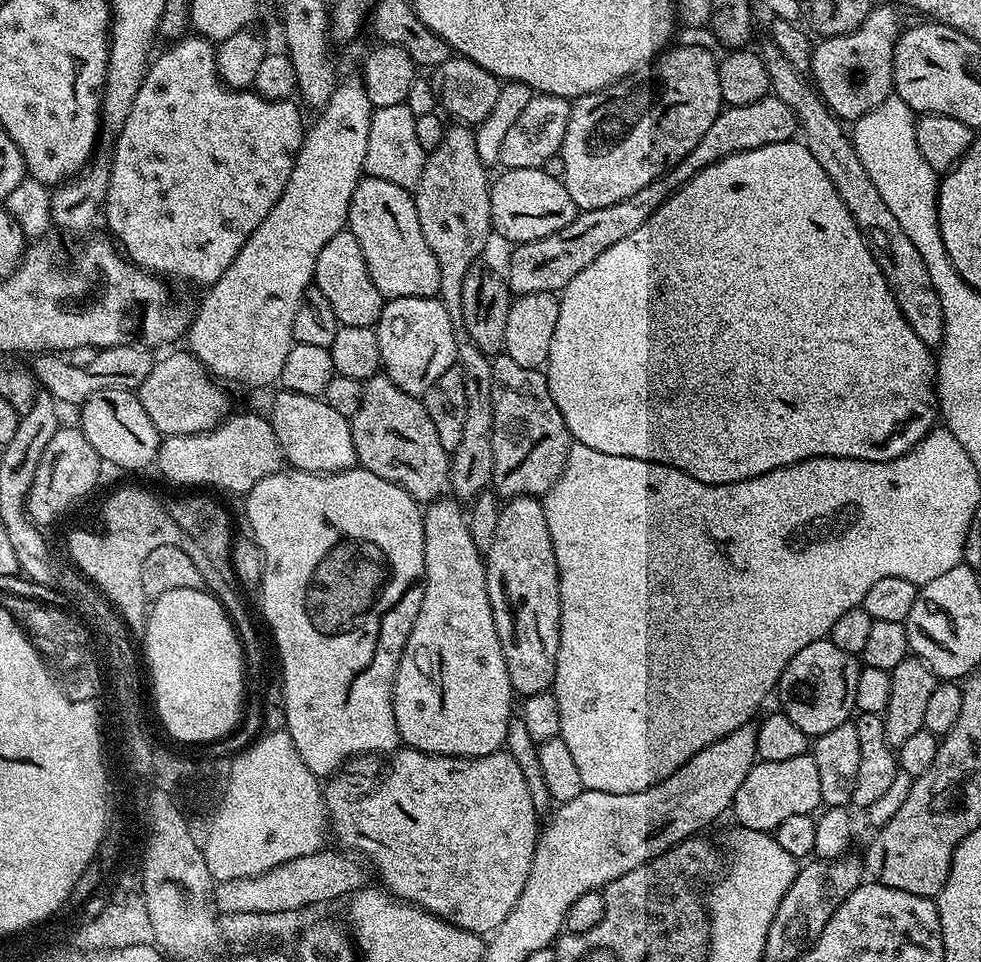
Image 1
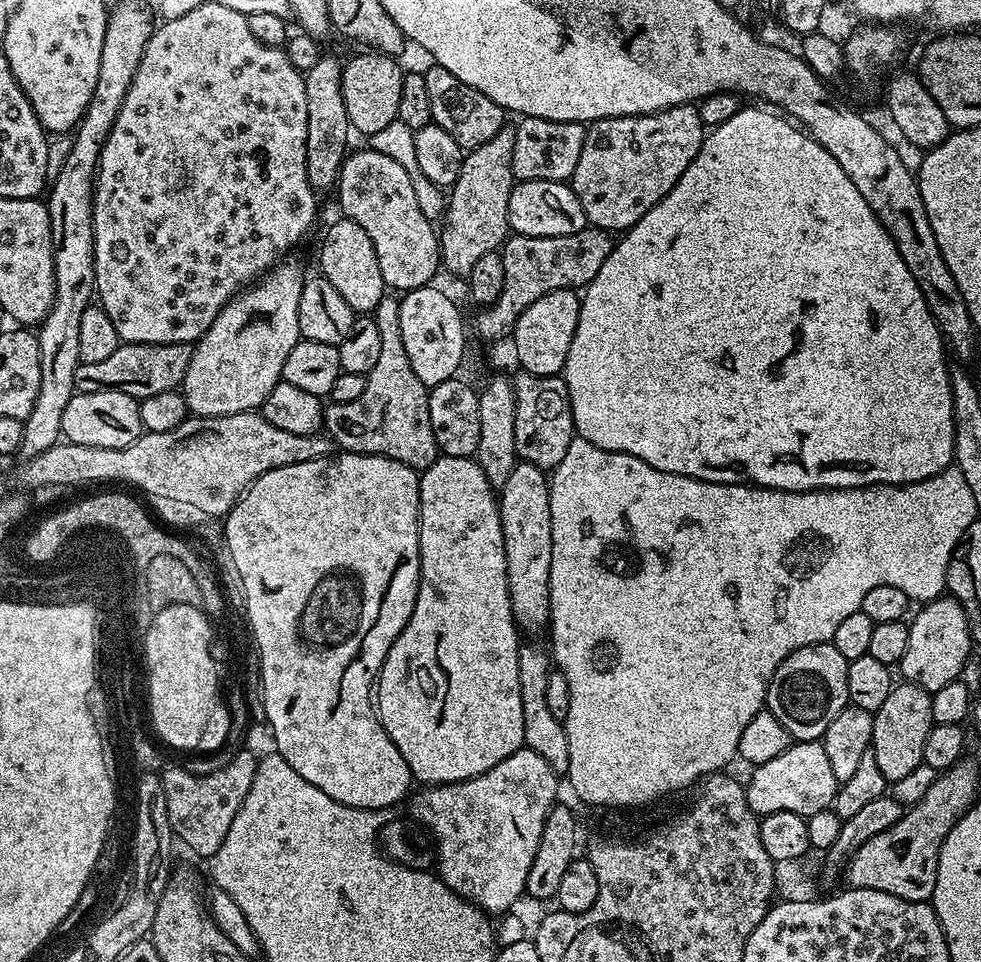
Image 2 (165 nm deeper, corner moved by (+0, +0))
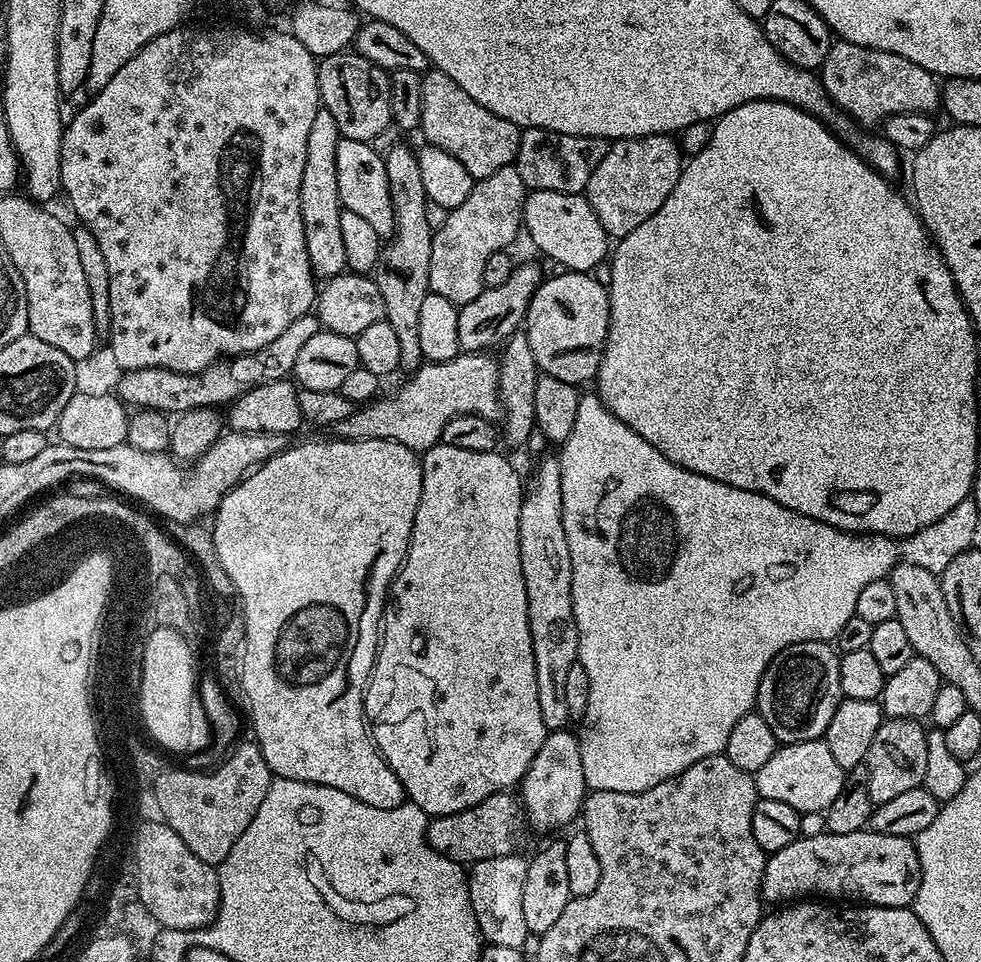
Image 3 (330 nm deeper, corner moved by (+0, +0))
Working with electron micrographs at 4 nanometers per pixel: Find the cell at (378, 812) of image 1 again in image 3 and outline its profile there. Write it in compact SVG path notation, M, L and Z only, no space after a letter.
M552 730L542 742L542 750L528 767L528 773L518 785L518 799L524 809L527 823L540 832L551 828L564 828L572 819L581 815L584 797L589 791L582 774L580 737L572 730Z

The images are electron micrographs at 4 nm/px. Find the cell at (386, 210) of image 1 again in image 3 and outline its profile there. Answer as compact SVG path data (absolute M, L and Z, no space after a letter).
M341 138L338 142L338 194L343 211L358 214L378 230L381 238L388 238L396 230L392 191L386 178L383 155L372 148L375 147L366 140Z

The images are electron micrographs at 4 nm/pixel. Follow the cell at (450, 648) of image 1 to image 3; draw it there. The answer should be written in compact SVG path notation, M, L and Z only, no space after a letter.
M443 442L423 453L420 461L420 469L424 472L422 498L418 502L404 565L396 573L388 590L376 663L368 677L368 687L364 689L364 715L376 748L384 756L390 770L398 774L398 782L402 782L405 797L429 818L461 812L470 806L478 806L478 802L490 798L490 794L515 789L528 773L528 767L534 762L538 750L542 750L542 742L550 731L546 722L542 722L542 710L538 707L538 678L534 678L534 646L530 642L526 578L522 578L520 515L526 484L523 479L520 481L515 466L498 453L496 450L458 450L458 446Z

